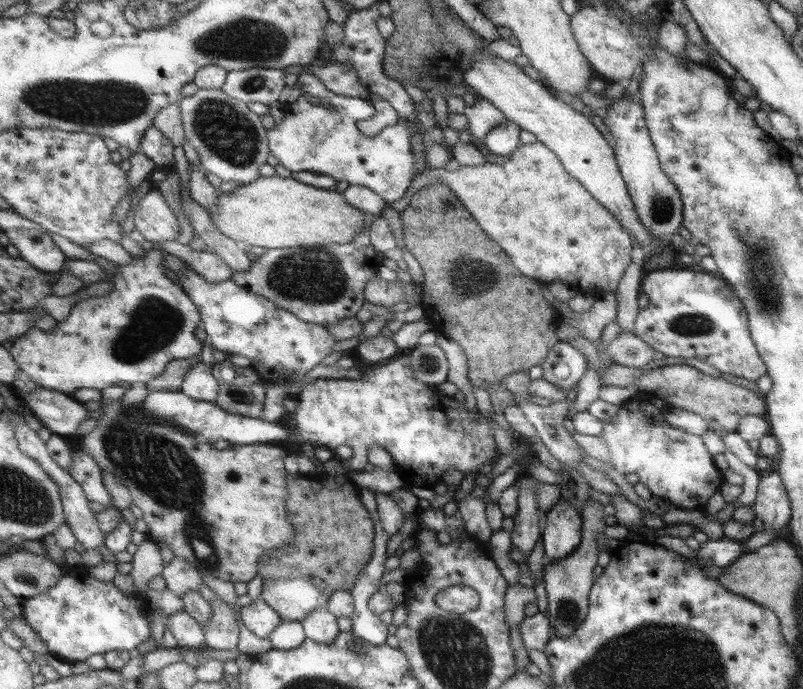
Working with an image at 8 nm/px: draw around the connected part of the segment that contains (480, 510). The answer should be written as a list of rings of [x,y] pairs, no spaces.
[[[469,493],[461,497],[457,508],[457,517],[462,520],[463,528],[472,538],[487,542],[492,530],[485,519],[485,499],[475,498]]]

